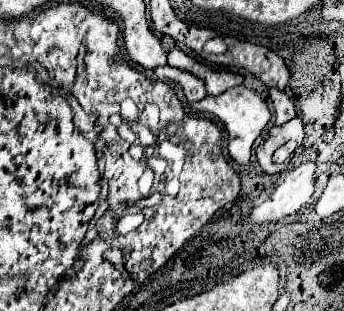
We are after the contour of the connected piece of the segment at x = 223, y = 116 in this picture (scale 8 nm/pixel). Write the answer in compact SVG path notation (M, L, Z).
M239 85L239 87L233 87L233 89L217 95L217 97L205 97L205 99L201 99L201 101L197 101L197 103L191 103L189 107L191 107L191 113L217 117L217 119L225 125L225 129L227 129L227 133L229 133L229 137L231 137L231 145L229 145L231 157L233 157L239 165L249 165L251 147L253 147L255 139L261 135L261 131L265 129L265 125L267 125L269 119L271 119L265 101L263 101L255 91Z

